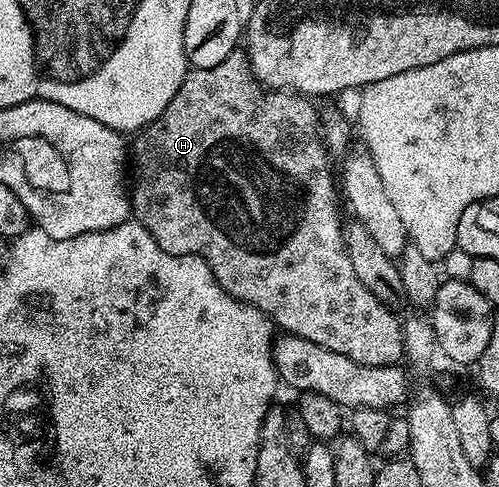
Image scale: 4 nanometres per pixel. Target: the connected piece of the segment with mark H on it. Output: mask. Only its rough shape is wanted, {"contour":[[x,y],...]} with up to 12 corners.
{"contour":[[237,49],[130,143],[130,211],[281,332],[405,358],[311,98]]}

